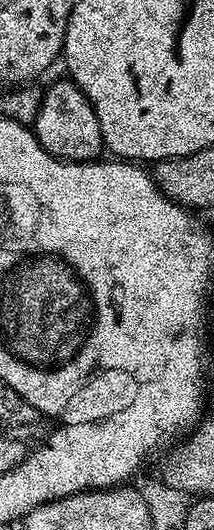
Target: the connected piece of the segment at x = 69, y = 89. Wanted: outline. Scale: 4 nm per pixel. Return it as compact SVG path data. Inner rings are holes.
M70 79L55 81L46 90L42 90L39 110L33 122L33 132L39 140L39 146L49 151L58 161L97 161L104 156L105 146L101 135L101 123L85 99L83 92Z

